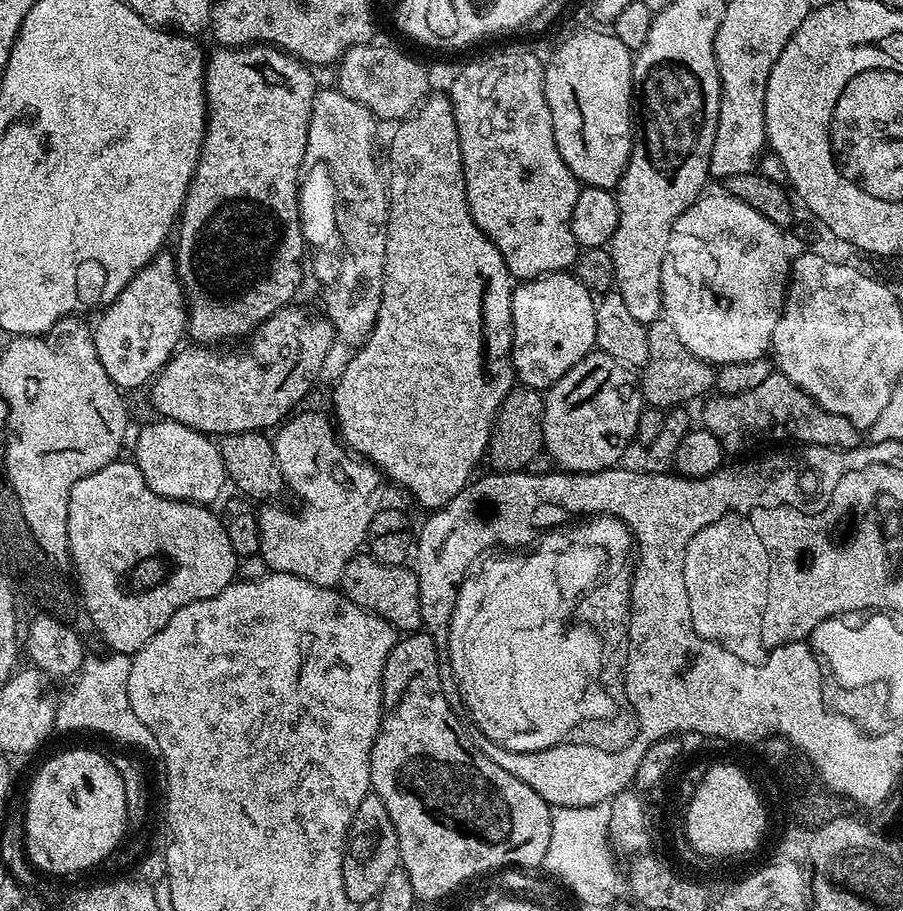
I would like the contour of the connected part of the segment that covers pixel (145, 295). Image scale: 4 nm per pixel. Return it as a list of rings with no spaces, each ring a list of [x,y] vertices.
[[[162,250],[118,294],[113,304],[99,313],[100,321],[94,324],[96,353],[102,370],[121,390],[140,388],[149,383],[156,373],[172,359],[181,347],[188,326],[188,305],[184,287],[176,273],[176,257]]]

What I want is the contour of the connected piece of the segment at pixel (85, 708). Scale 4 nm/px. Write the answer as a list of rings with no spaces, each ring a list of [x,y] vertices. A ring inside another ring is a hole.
[[[112,652],[108,656],[85,655],[84,665],[75,677],[76,685],[65,700],[59,701],[56,709],[56,728],[64,732],[101,732],[112,740],[121,740],[132,748],[141,748],[154,758],[160,756],[158,738],[142,726],[138,714],[130,706],[128,683],[130,682],[130,666],[132,656],[123,656],[120,652]]]

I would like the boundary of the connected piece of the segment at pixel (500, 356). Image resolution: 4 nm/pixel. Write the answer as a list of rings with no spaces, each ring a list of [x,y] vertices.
[[[429,95],[419,108],[412,115],[405,117],[395,125],[396,133],[392,136],[392,145],[388,148],[388,164],[386,160],[386,183],[388,185],[388,237],[386,238],[386,254],[384,255],[384,285],[382,286],[382,306],[378,310],[378,318],[374,330],[370,334],[370,338],[365,344],[360,345],[351,353],[352,357],[348,360],[348,365],[344,368],[344,373],[340,376],[340,381],[336,384],[336,389],[332,392],[332,408],[336,411],[334,415],[334,424],[338,429],[338,435],[345,445],[355,455],[365,459],[369,464],[376,465],[381,473],[389,481],[392,480],[396,484],[401,484],[406,491],[412,492],[412,496],[421,504],[425,510],[435,510],[443,507],[444,504],[450,502],[456,494],[467,487],[473,479],[476,467],[480,464],[480,459],[485,459],[488,450],[488,440],[491,438],[491,432],[494,427],[494,421],[503,400],[509,391],[514,387],[514,373],[512,370],[512,290],[514,287],[514,277],[508,273],[506,262],[502,258],[502,254],[494,246],[494,242],[490,242],[490,238],[482,234],[482,230],[478,230],[478,226],[474,222],[474,218],[470,214],[470,206],[468,205],[468,191],[466,190],[466,182],[464,181],[464,163],[462,162],[462,150],[460,149],[460,125],[458,123],[458,113],[454,107],[453,101],[448,100],[444,96]]]

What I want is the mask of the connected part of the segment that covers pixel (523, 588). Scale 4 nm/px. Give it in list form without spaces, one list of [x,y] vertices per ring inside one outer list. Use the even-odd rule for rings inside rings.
[[[593,516],[591,518],[581,519],[580,528],[572,528],[569,532],[560,532],[559,535],[548,537],[544,540],[544,548],[538,548],[534,554],[536,556],[536,564],[532,564],[532,556],[528,556],[528,560],[504,560],[504,564],[500,564],[500,560],[492,560],[492,564],[488,564],[488,568],[477,567],[471,573],[470,578],[465,579],[461,586],[461,594],[459,595],[459,605],[454,613],[454,622],[448,632],[448,646],[450,650],[450,662],[452,663],[452,673],[456,679],[456,685],[460,688],[460,696],[464,699],[464,707],[470,713],[471,719],[479,724],[480,731],[486,734],[486,738],[490,738],[494,742],[504,740],[504,748],[510,752],[537,752],[538,750],[546,750],[547,752],[556,752],[556,748],[588,748],[588,752],[596,752],[596,756],[624,756],[624,752],[628,752],[628,748],[632,748],[632,744],[636,744],[635,734],[626,734],[625,736],[576,736],[580,734],[572,734],[575,729],[572,727],[574,716],[576,716],[576,704],[578,698],[582,696],[582,688],[586,684],[586,676],[594,676],[596,668],[594,666],[602,666],[598,664],[598,660],[602,660],[602,648],[614,648],[614,638],[624,638],[624,600],[628,600],[628,535],[624,532],[624,528],[620,526],[620,520],[614,516]]]

